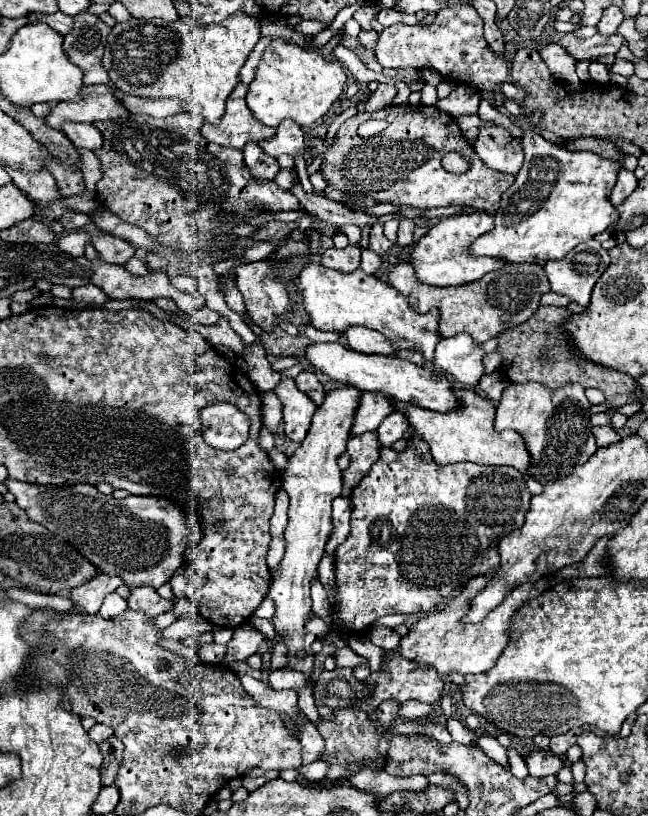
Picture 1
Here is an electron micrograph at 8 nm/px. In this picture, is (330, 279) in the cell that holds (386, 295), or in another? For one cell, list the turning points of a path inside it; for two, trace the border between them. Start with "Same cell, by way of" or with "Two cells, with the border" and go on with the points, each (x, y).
Same cell, by way of (349, 292), (332, 277)

